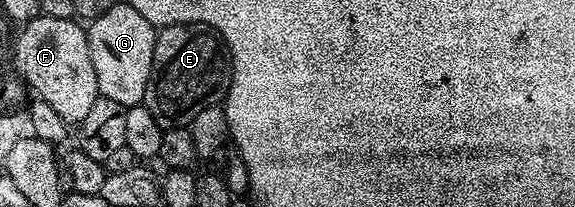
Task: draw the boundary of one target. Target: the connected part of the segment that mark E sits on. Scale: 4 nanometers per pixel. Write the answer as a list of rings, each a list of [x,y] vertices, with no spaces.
[[[167,25],[156,33],[152,75],[142,104],[164,131],[188,127],[204,107],[225,102],[231,76],[230,51],[214,30],[200,25]]]

